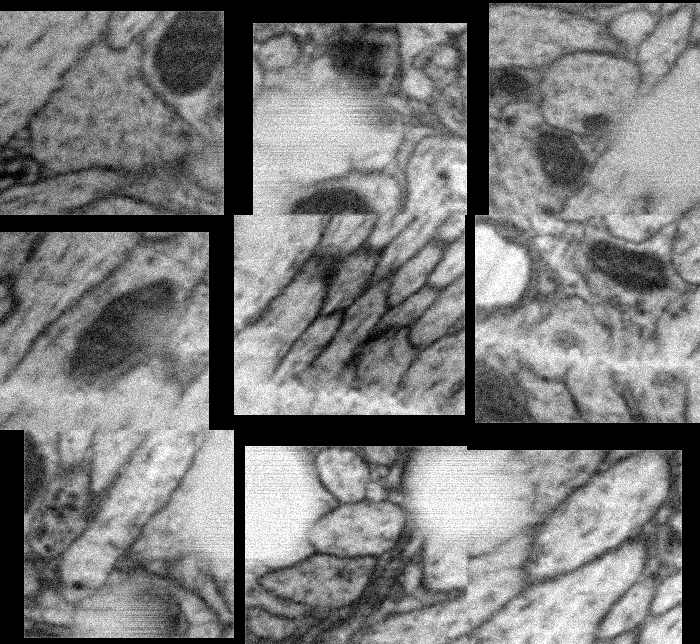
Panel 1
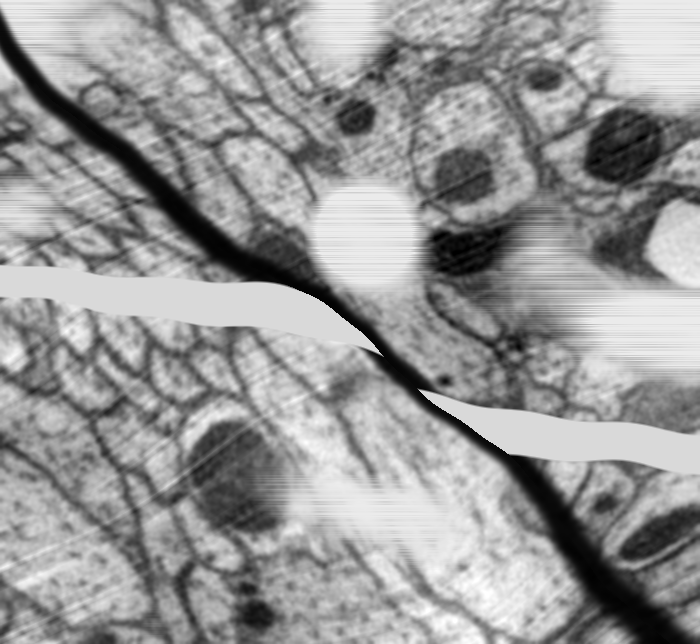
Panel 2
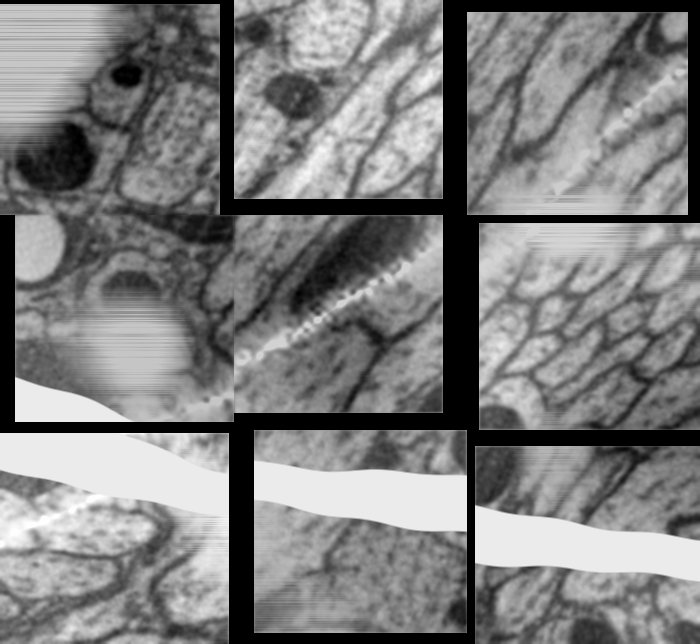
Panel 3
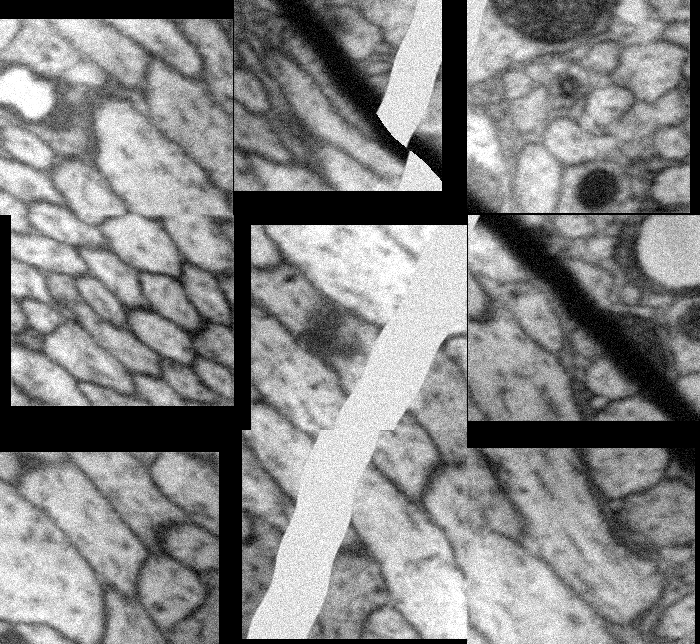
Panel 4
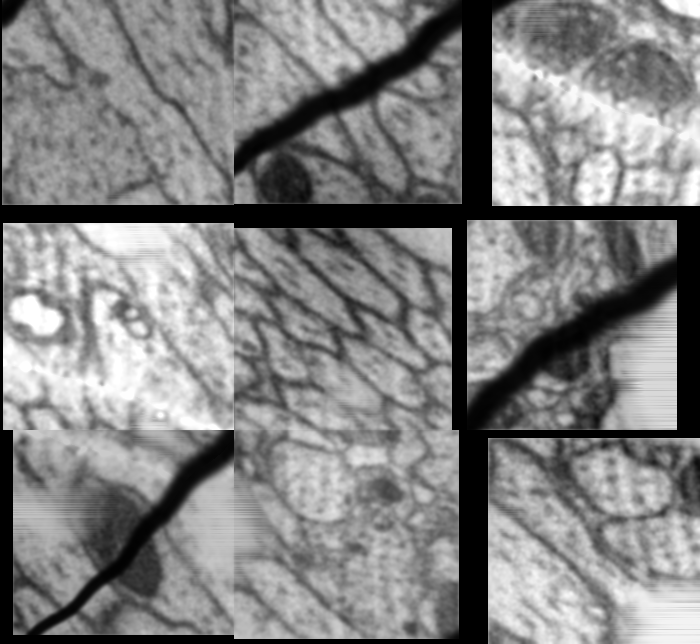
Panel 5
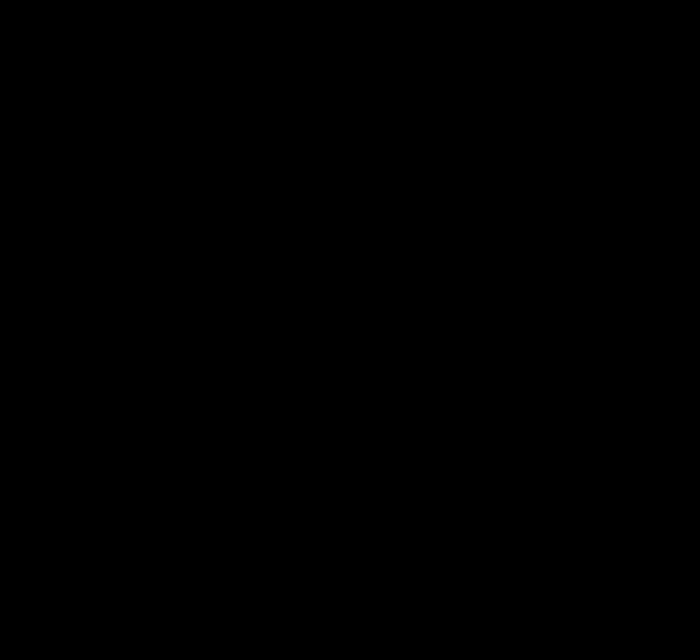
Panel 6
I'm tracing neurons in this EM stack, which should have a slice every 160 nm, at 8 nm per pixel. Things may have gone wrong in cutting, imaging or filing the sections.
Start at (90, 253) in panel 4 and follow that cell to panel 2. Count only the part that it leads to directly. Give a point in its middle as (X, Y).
(81, 194)

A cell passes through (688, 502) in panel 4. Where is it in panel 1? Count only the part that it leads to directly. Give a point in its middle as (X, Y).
(318, 580)

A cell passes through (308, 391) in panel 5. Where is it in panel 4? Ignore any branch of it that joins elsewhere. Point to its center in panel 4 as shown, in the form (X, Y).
(71, 345)

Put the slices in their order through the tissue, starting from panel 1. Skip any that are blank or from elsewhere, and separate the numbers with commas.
1, 3, 2, 5, 4

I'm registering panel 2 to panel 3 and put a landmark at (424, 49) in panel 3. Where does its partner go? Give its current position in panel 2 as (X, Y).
(253, 83)

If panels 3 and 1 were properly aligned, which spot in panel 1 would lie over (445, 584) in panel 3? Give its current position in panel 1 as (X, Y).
(168, 147)

